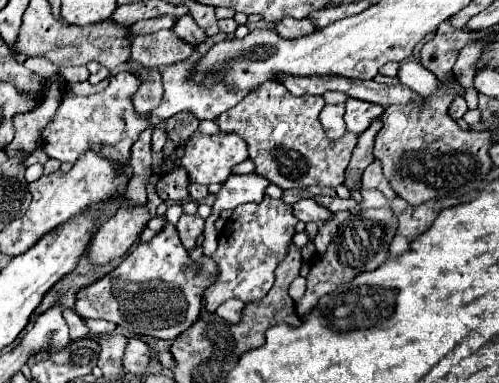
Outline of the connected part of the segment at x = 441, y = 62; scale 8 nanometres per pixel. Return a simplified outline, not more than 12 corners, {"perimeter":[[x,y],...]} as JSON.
{"perimeter":[[443,22],[419,62],[439,80],[447,78],[459,50],[477,32],[449,28]]}

